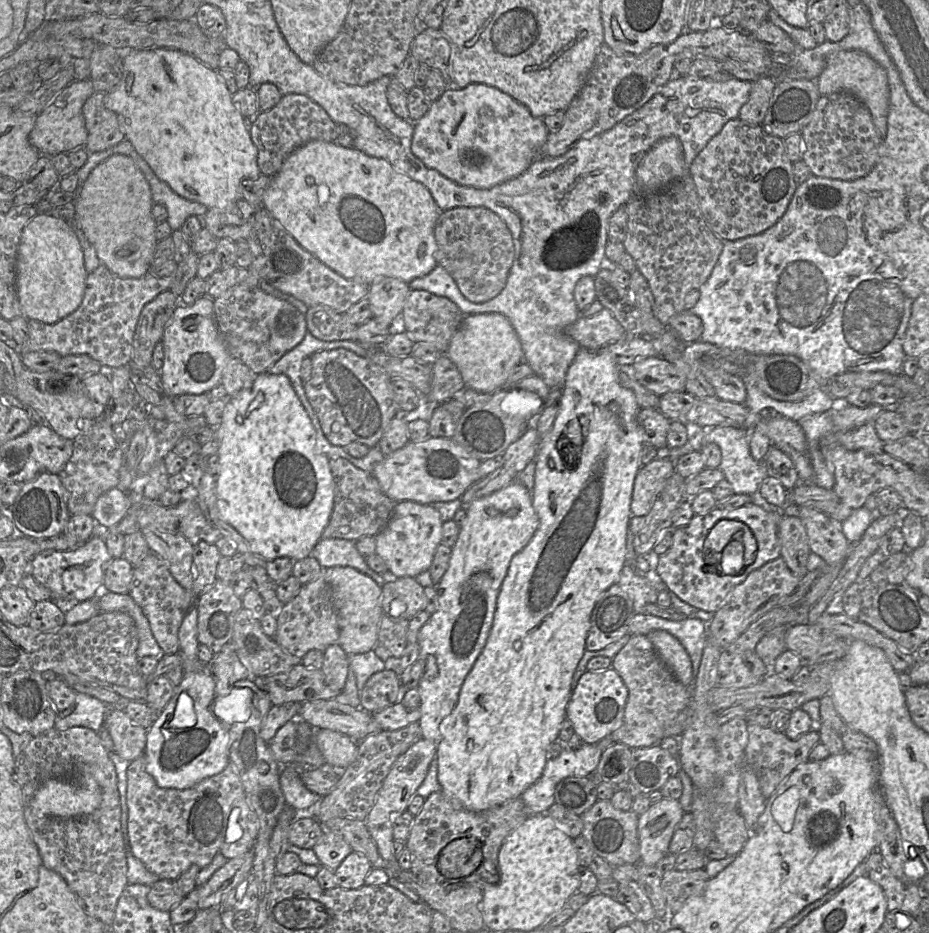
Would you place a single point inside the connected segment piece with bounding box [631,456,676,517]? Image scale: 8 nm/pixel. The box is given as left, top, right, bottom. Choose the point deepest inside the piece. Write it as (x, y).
(652, 477)

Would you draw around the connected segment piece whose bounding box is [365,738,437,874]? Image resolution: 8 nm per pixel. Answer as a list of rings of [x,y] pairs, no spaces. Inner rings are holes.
[[[421,738],[397,758],[384,779],[375,803],[365,820],[365,825],[380,856],[391,862],[393,874],[406,871],[400,867],[398,858],[393,852],[393,822],[397,816],[407,810],[411,798],[425,779],[430,763],[436,757],[436,746],[437,743]]]

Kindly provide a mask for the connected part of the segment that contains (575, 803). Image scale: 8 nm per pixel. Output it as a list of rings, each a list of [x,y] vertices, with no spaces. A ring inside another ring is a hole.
[[[566,777],[556,785],[554,801],[569,812],[582,815],[598,800],[596,787],[587,777]]]

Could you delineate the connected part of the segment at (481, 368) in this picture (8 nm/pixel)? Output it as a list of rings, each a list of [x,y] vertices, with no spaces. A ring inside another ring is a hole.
[[[499,313],[464,316],[443,354],[456,365],[465,386],[481,393],[497,391],[506,383],[514,368],[523,361],[520,340],[510,321]]]

